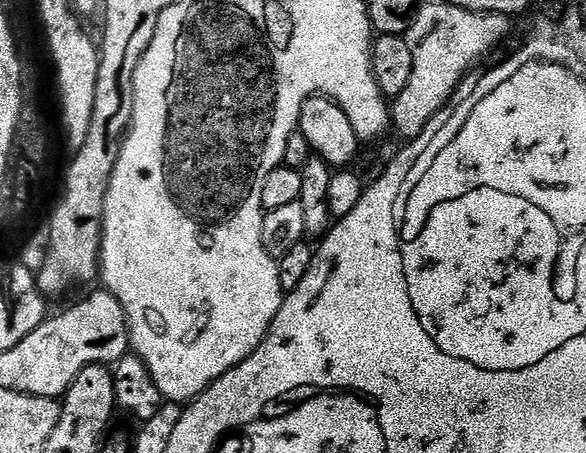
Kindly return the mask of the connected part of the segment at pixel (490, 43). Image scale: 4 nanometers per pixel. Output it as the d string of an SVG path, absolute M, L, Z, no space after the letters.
M451 2L421 3L406 33L410 54L414 54L414 70L406 90L402 90L402 94L394 97L390 104L394 132L405 136L403 139L408 142L420 136L424 127L445 111L443 108L455 94L456 87L465 83L467 72L511 34L512 24L507 16L462 10Z

